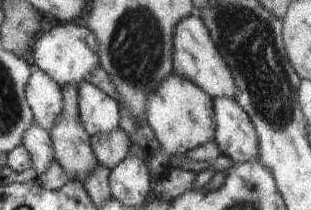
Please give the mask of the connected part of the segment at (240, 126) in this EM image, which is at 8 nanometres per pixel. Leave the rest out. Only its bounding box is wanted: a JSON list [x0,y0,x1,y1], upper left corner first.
[213,98,259,163]

